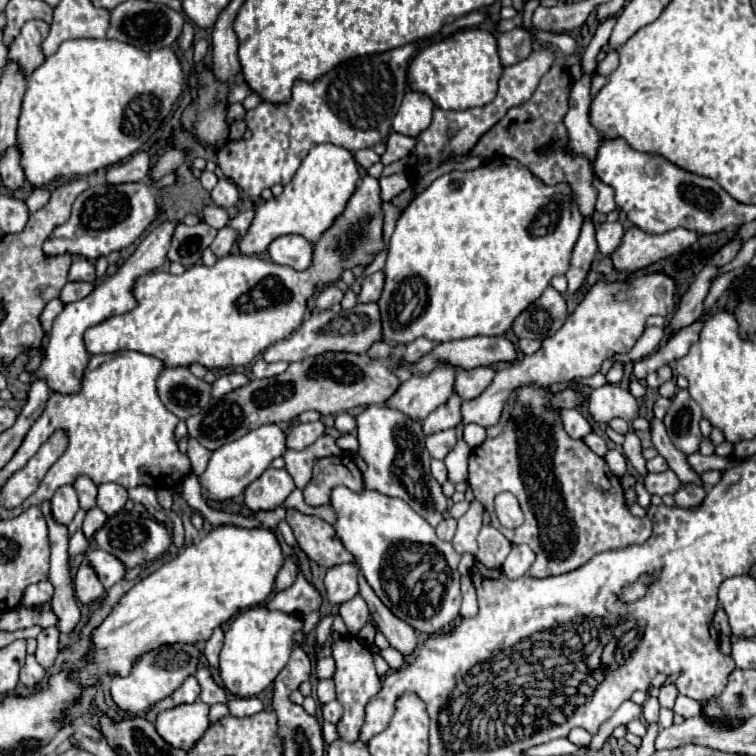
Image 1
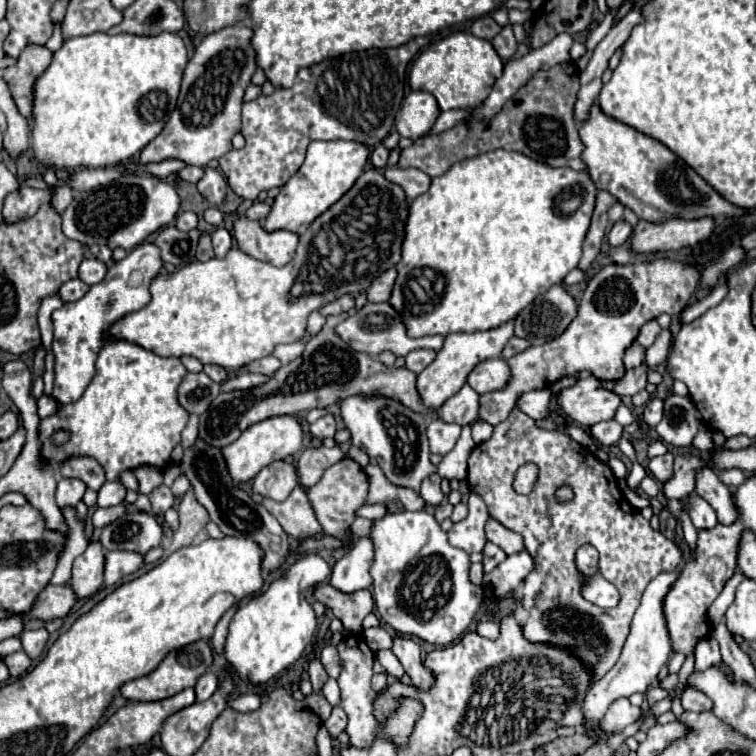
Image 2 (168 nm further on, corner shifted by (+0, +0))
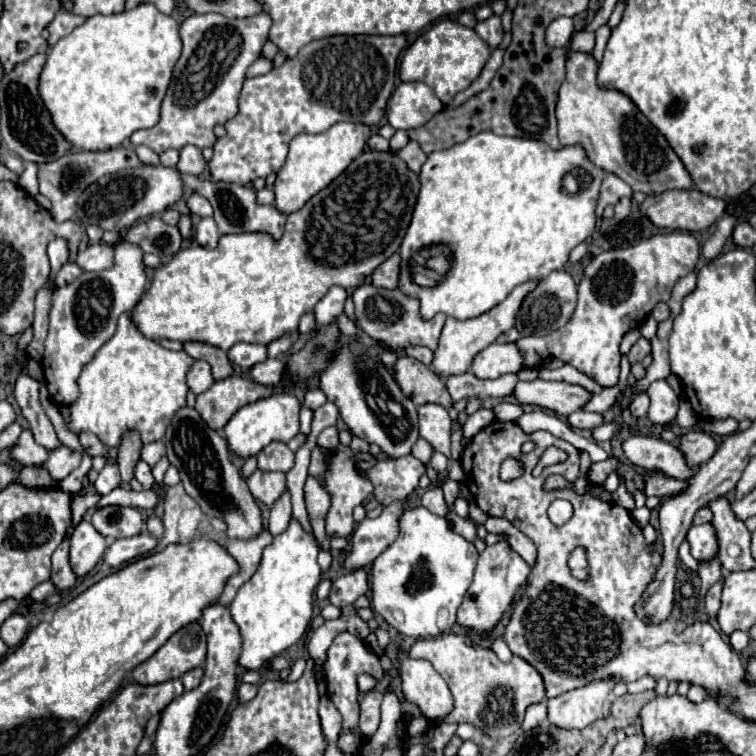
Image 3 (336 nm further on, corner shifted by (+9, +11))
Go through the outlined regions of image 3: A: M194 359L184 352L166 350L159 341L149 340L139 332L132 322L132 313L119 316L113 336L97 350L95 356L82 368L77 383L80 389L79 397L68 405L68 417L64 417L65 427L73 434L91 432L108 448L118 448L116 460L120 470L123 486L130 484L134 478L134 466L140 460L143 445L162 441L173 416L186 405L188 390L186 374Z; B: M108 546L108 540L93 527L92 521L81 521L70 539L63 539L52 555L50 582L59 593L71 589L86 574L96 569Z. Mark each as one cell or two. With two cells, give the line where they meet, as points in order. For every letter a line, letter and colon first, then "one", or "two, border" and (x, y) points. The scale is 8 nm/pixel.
A: two, border (144, 444), (140, 440), (139, 435), (134, 430), (130, 430), (122, 437), (118, 447)
B: two, border (70, 539), (68, 564), (79, 579)

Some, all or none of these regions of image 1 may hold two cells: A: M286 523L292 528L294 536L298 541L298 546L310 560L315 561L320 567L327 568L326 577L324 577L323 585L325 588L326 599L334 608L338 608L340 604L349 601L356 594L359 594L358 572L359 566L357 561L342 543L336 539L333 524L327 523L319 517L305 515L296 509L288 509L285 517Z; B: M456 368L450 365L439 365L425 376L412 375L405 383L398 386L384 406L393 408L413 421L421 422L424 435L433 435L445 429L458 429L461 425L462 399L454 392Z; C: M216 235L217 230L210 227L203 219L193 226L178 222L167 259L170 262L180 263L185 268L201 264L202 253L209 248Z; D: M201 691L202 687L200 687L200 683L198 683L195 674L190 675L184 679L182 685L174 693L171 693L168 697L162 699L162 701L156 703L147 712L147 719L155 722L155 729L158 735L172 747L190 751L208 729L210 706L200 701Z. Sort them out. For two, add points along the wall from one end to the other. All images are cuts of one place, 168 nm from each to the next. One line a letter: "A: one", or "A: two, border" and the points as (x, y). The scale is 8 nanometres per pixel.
A: two, border (356, 564), (342, 562), (330, 565), (327, 568)
B: two, border (453, 391), (444, 402), (420, 421)
C: one
D: two, border (198, 699), (165, 708), (155, 716), (154, 720)

